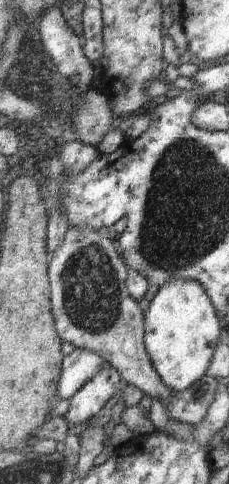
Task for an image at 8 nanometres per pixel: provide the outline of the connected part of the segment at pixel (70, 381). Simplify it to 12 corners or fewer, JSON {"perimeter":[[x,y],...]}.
{"perimeter":[[75,349],[63,356],[57,398],[72,399],[106,363]]}

